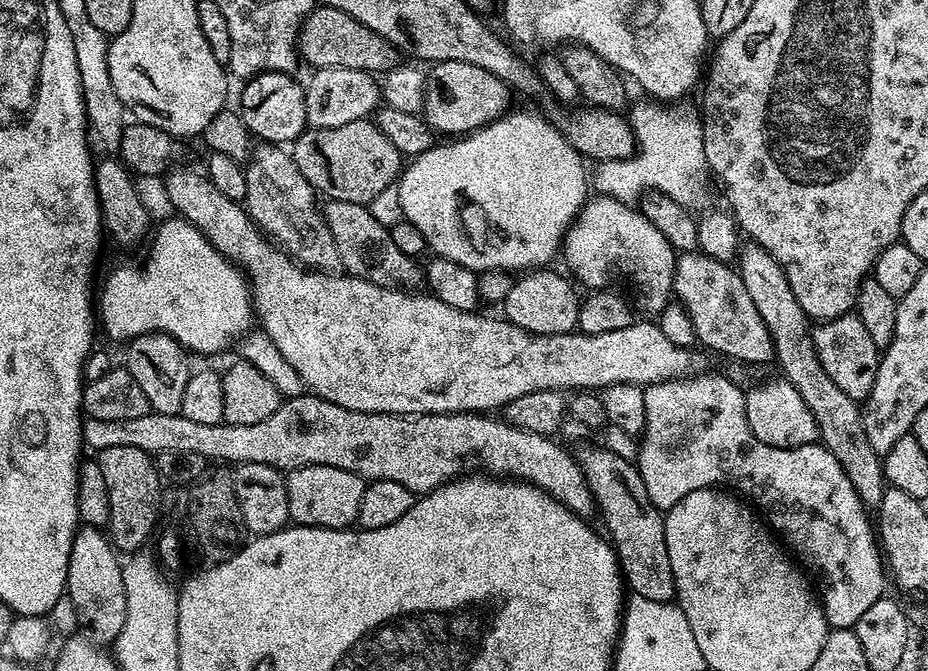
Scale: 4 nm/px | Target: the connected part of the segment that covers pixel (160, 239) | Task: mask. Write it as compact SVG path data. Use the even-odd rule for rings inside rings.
M169 218L155 229L151 237L152 249L144 269L116 268L104 280L104 289L98 292L98 320L102 332L112 340L127 342L147 332L165 332L189 353L201 352L212 356L248 335L254 328L252 290L248 277L232 261L227 260L189 220Z

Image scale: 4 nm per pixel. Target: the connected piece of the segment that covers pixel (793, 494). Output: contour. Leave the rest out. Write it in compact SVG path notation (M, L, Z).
M693 374L691 376L685 376L683 380L663 380L661 384L650 384L644 388L645 426L642 439L639 441L639 452L634 463L636 467L640 469L642 482L646 482L646 494L650 494L650 502L654 502L656 508L667 510L673 508L678 502L682 502L682 498L686 498L686 494L694 494L694 490L702 490L703 488L711 488L713 486L727 486L729 489L737 488L737 490L732 490L739 493L741 497L751 501L762 513L763 519L770 525L771 531L775 533L789 549L792 547L793 550L796 551L797 557L795 556L795 559L799 561L809 573L811 573L810 571L816 572L817 581L815 580L815 583L818 585L818 599L820 603L824 605L824 617L828 619L829 625L831 625L832 628L855 629L858 618L862 618L862 614L866 614L866 610L870 610L870 606L874 606L874 602L878 602L881 596L885 595L884 572L886 576L886 564L882 559L882 548L878 543L878 536L874 531L873 521L872 524L868 521L869 513L866 511L864 503L858 498L854 486L850 484L850 478L846 478L846 470L842 470L838 458L834 458L834 454L830 454L830 450L819 442L807 444L806 446L798 446L797 448L775 448L766 442L762 442L758 438L754 438L754 434L750 430L750 422L746 418L746 402L744 401L746 395L745 389L743 387L740 389L734 381L727 380L724 376L700 375L701 374Z

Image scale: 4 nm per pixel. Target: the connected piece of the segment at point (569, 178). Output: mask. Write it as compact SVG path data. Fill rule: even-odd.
M515 110L509 111L507 114L500 117L499 120L495 120L492 124L485 124L483 128L476 129L475 132L465 135L463 138L453 139L451 142L444 142L448 144L443 144L443 142L437 143L436 146L432 149L426 150L425 153L420 154L415 157L411 161L412 164L403 169L398 177L398 185L401 192L401 202L402 202L402 210L404 211L404 220L409 224L412 223L414 227L420 231L420 236L425 240L426 243L429 244L430 247L433 248L435 255L442 260L449 260L450 262L458 262L458 266L462 266L463 268L469 268L472 272L477 274L481 274L483 272L488 271L502 271L511 274L524 274L529 270L540 270L545 266L551 265L548 264L552 259L557 259L558 253L561 251L562 245L564 243L564 236L567 234L568 229L571 227L573 223L576 221L576 217L579 215L581 208L584 207L586 201L590 196L590 184L586 179L586 172L584 176L584 164L585 161L582 159L579 152L576 151L576 147L572 144L568 143L568 139L564 136L563 131L557 125L553 124L551 120L548 119L547 116L541 114L539 111L536 112L515 112Z

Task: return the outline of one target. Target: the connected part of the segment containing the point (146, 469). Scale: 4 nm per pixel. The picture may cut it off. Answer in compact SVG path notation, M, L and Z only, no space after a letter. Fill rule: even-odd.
M110 446L98 453L98 463L106 478L106 494L110 494L110 518L106 525L110 543L120 554L141 551L160 516L162 479L156 461L146 450L138 450L138 446Z

